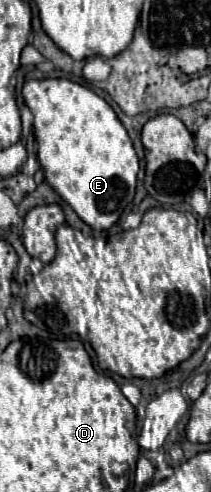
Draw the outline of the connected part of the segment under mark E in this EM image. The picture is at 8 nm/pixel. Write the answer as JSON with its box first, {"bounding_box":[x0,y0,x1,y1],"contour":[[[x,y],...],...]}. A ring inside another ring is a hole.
{"bounding_box":[22,79,138,229],"contour":[[[30,79],[22,87],[26,105],[34,115],[34,135],[38,143],[38,161],[44,167],[48,185],[78,213],[78,217],[92,229],[110,229],[132,203],[138,175],[138,157],[134,145],[114,113],[114,109],[92,89],[78,85],[70,79]]]}

